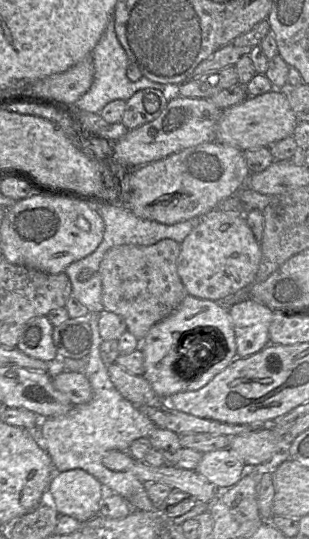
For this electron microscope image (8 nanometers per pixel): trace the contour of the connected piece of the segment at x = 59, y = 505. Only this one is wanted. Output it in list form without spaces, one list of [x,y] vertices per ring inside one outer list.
[[[79,468],[56,472],[47,489],[47,500],[58,514],[68,515],[81,523],[98,515],[104,496],[104,486]]]

